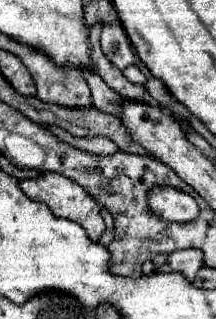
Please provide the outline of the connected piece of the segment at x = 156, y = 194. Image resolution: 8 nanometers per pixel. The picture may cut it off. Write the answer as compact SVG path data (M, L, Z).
M154 188L148 194L148 204L168 222L192 222L198 218L198 204L186 192L176 188Z

